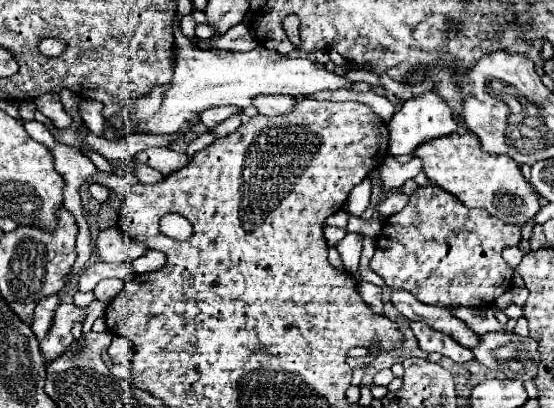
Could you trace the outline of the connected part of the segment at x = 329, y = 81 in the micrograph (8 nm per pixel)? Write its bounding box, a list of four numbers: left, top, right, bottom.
[130,16,352,134]

